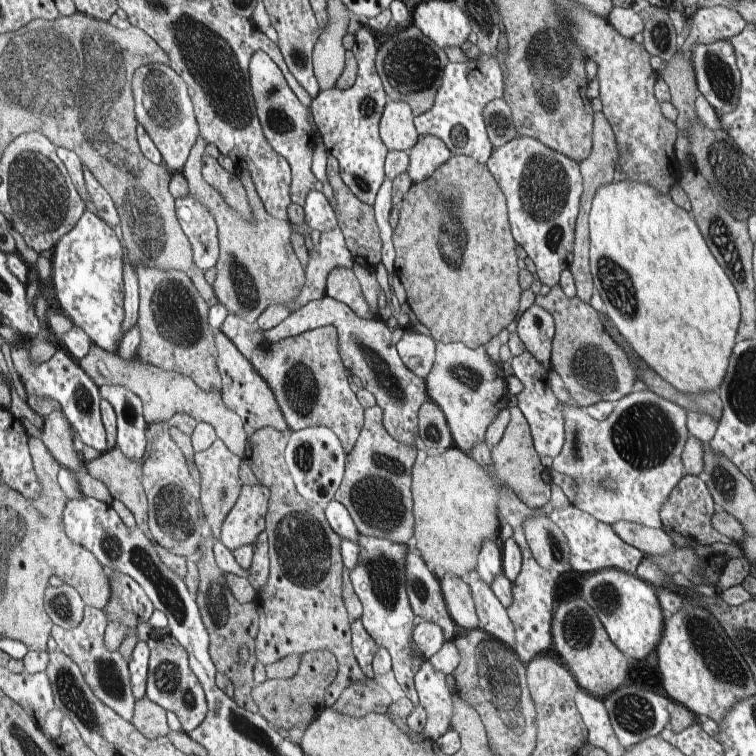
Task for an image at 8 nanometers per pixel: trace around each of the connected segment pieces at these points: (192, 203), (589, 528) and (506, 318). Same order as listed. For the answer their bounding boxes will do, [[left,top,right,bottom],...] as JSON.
[[177,194,220,272],[548,503,644,575],[392,155,520,348]]

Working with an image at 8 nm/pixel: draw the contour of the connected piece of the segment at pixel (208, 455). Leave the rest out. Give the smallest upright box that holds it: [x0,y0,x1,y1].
[195,439,243,540]

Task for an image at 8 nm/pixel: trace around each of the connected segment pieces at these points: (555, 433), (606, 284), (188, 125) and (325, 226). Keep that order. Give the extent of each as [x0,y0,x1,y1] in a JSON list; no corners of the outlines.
[[511,350,565,457],[589,180,741,393],[132,63,200,172],[303,190,339,233]]

